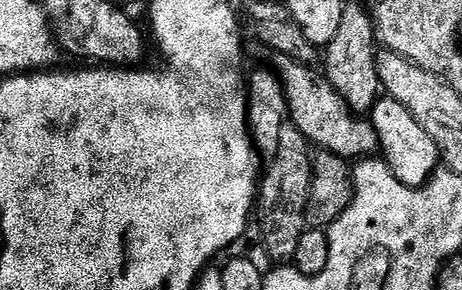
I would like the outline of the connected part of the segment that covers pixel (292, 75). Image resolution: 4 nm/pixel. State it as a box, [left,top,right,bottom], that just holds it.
[271,54,378,162]

